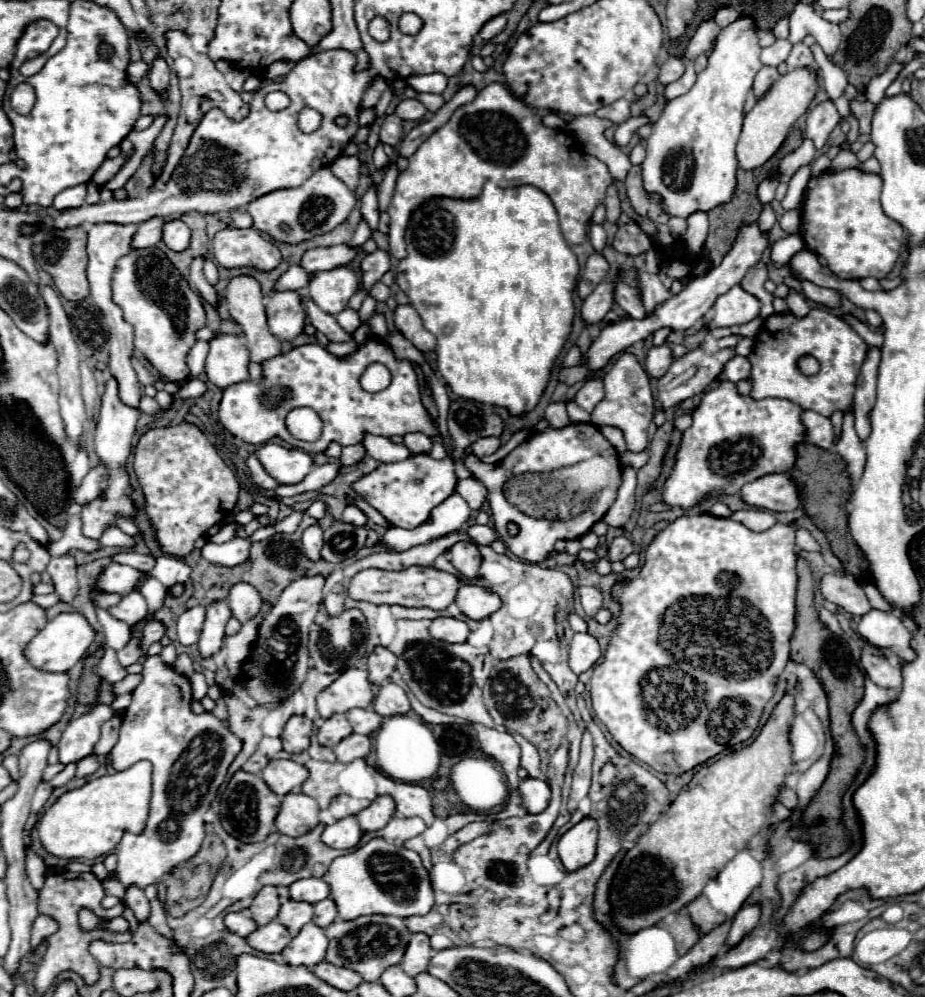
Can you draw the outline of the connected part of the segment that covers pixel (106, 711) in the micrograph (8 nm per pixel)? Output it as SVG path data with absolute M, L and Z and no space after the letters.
M97 705L87 715L71 721L59 741L59 763L69 765L89 755L101 737L101 725L113 715L109 705Z

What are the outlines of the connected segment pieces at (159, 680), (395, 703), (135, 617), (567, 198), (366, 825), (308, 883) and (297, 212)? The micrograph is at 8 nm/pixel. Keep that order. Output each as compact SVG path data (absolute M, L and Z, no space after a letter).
M159 655L147 657L143 663L143 681L123 713L119 741L109 753L117 771L141 759L153 763L153 797L147 825L141 835L125 833L117 845L119 861L115 875L123 887L137 885L145 889L147 885L155 885L165 873L187 863L199 851L205 837L203 813L209 809L219 785L225 781L229 765L243 747L243 741L213 713L193 715L189 705L189 679L175 673Z
M385 681L379 689L379 695L373 699L373 709L383 717L391 717L407 713L411 705L403 687L399 687L393 681Z
M141 577L141 579L137 581L135 589L133 589L131 593L127 593L115 607L109 609L117 619L125 621L127 625L133 625L133 623L137 623L141 617L145 617L147 605L145 605L145 599L143 599L141 593L139 593L139 591L141 591L141 585L143 585L145 581L147 581L147 579Z
M491 83L483 91L477 93L475 101L459 107L451 119L439 127L423 145L409 157L409 165L397 177L397 187L393 201L389 205L389 253L395 259L405 259L405 231L411 219L411 213L421 207L425 201L433 197L449 197L449 199L477 199L481 195L483 185L491 181L499 187L521 187L533 185L547 193L553 201L559 219L561 233L569 241L569 245L581 245L587 239L587 225L597 205L605 201L605 191L613 183L613 177L603 161L583 151L583 147L565 131L549 129L541 123L541 117L531 111L519 97L515 97L503 83Z
M379 795L367 809L363 809L357 819L363 831L383 829L395 813L395 801L389 795Z
M317 877L295 881L289 887L289 891L291 891L293 901L317 903L317 901L323 901L325 897L329 897L329 885L323 879L317 879Z
M321 167L309 181L305 181L305 185L297 189L279 189L267 193L265 197L251 201L247 209L253 217L253 225L257 231L267 233L279 243L293 245L333 231L349 217L355 203L355 193L349 191L347 185L341 179L337 179L329 167Z

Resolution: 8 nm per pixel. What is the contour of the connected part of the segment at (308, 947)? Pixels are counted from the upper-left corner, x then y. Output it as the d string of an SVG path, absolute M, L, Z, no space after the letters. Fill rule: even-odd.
M307 923L297 937L283 949L283 961L287 965L303 965L303 967L315 967L325 959L329 939L325 935L325 929L317 927L315 923Z

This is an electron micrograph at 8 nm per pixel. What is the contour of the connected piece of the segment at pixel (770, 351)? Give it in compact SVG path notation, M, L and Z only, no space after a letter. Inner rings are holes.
M811 309L807 317L797 319L791 313L771 315L765 319L761 333L755 339L755 349L747 357L751 363L751 397L781 397L797 403L803 409L817 411L829 417L833 411L845 411L853 401L855 379L863 365L869 345L857 335L857 331L841 317L831 315L825 309ZM811 355L819 361L821 369L815 375L801 373L797 361Z

